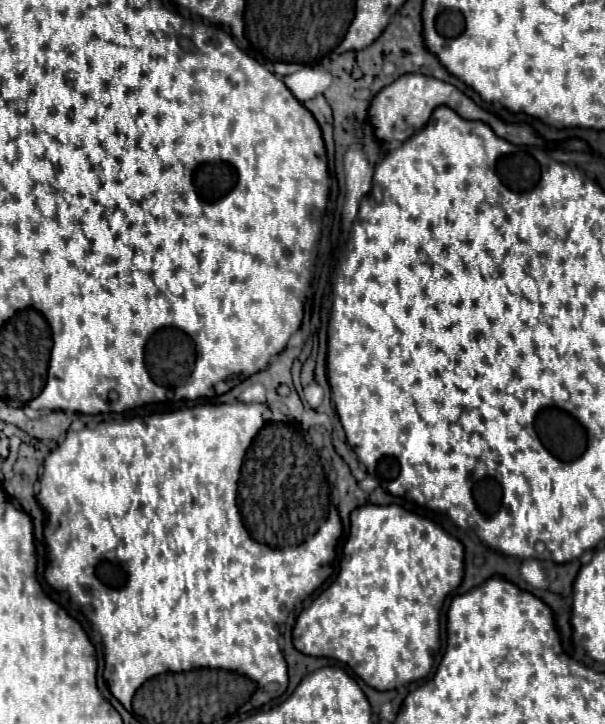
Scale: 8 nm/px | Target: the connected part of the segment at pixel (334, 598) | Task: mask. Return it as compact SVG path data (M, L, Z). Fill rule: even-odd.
M375 504L359 506L357 510L351 512L351 528L349 528L349 538L347 538L347 542L343 546L343 558L339 562L339 574L337 574L335 582L325 592L321 592L313 600L313 604L309 608L305 608L299 614L299 618L297 618L295 626L293 626L293 646L299 652L307 654L307 656L333 658L333 660L339 660L339 662L347 664L365 684L369 684L371 688L375 688L379 692L395 690L395 688L399 688L403 684L421 680L421 678L425 678L429 674L431 664L433 664L433 656L439 650L439 612L441 612L441 606L443 606L447 594L453 592L461 584L461 578L463 578L463 544L457 538L447 536L431 520L421 518L417 514L411 514L411 512L407 512L405 508L401 508L397 504L391 504L391 506L375 506Z

